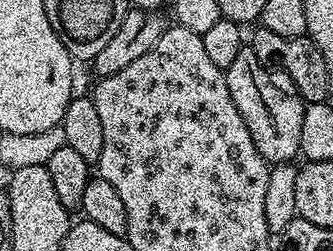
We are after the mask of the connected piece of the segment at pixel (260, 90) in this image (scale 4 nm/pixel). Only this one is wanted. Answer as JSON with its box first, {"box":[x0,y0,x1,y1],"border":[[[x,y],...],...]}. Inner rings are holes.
{"box":[225,47,304,163],"border":[[[243,47],[240,55],[225,71],[228,91],[232,95],[232,103],[236,103],[236,111],[240,111],[240,119],[248,127],[248,135],[252,135],[252,143],[256,143],[256,151],[268,163],[290,163],[300,153],[300,123],[304,102],[298,88],[288,79],[288,75],[277,73],[275,69],[264,67],[260,59],[249,47]]]}

